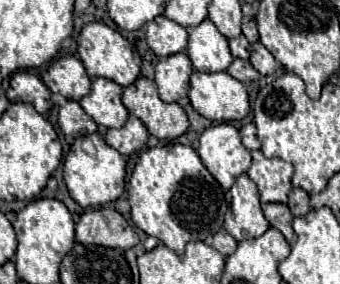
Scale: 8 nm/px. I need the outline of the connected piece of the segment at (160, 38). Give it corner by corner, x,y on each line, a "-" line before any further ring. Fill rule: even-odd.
156,16
146,24
146,42
156,56
178,54
188,46
188,32
166,16

